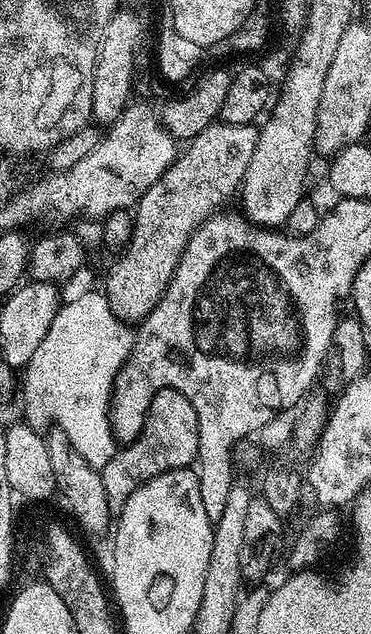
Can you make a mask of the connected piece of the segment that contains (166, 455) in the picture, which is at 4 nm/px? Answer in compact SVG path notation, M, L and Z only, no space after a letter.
M177 389L159 390L150 402L145 424L137 440L118 447L111 462L107 462L107 466L100 469L111 512L120 513L124 509L127 498L131 498L138 486L145 484L152 476L158 476L176 468L190 467L198 459L198 430L196 406Z

